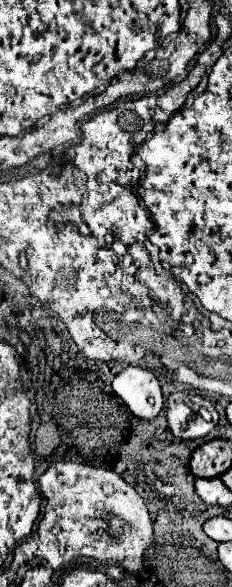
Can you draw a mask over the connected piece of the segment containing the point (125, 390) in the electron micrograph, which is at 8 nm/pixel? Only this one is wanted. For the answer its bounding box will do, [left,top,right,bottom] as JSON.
[113,366,163,420]

